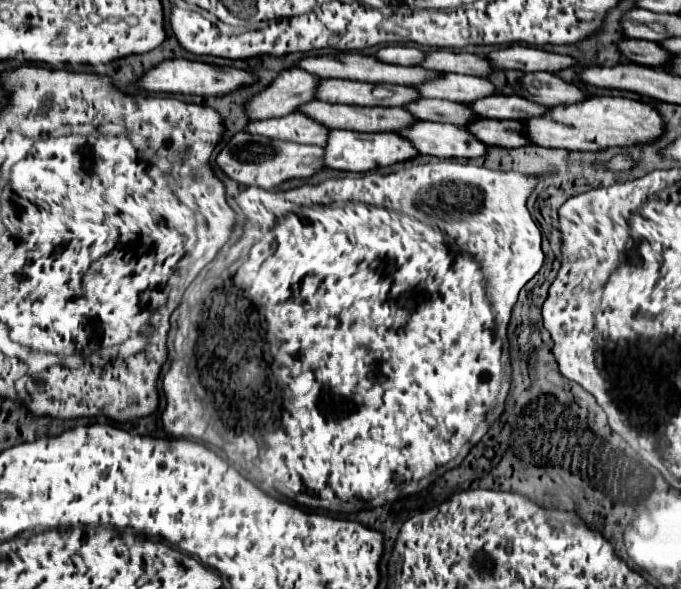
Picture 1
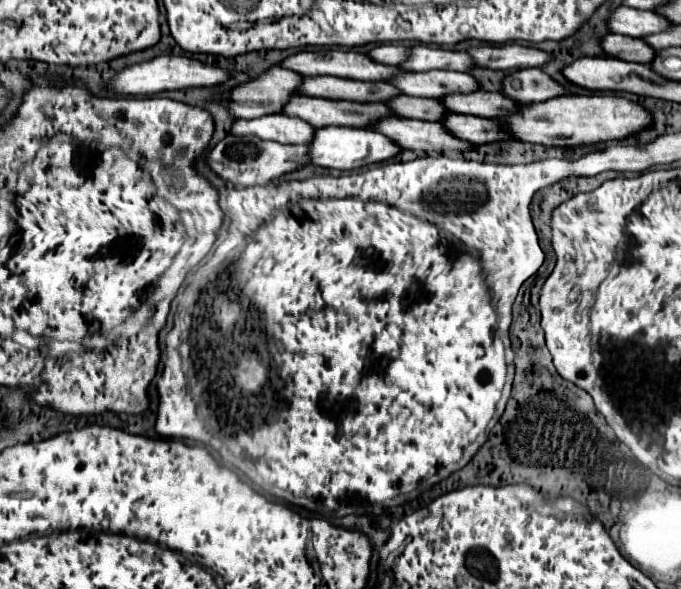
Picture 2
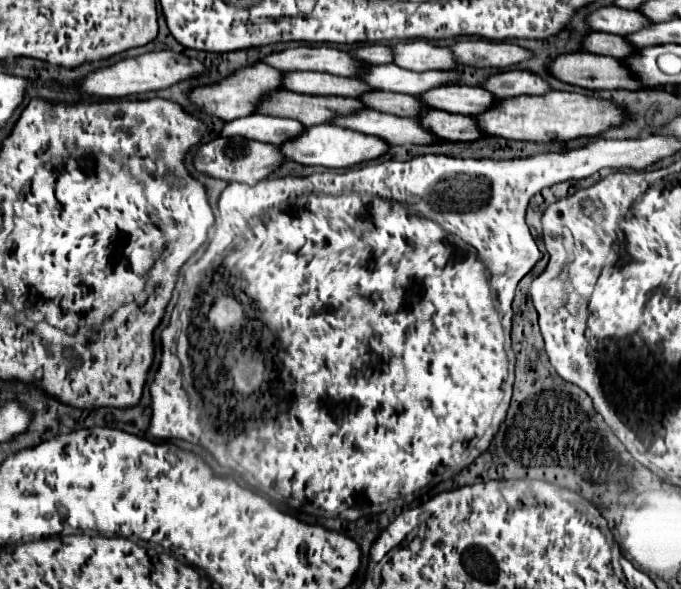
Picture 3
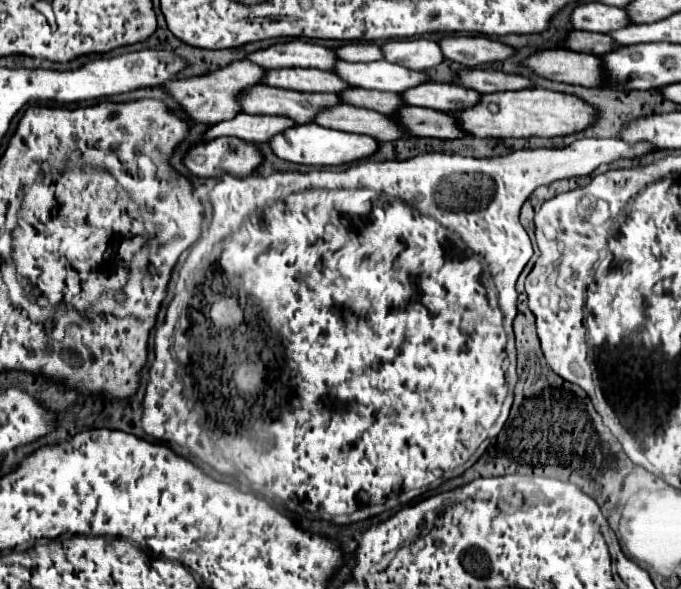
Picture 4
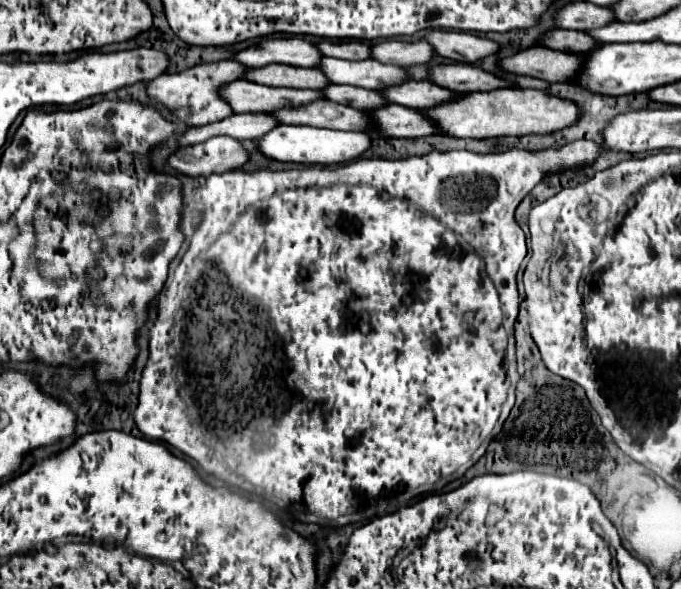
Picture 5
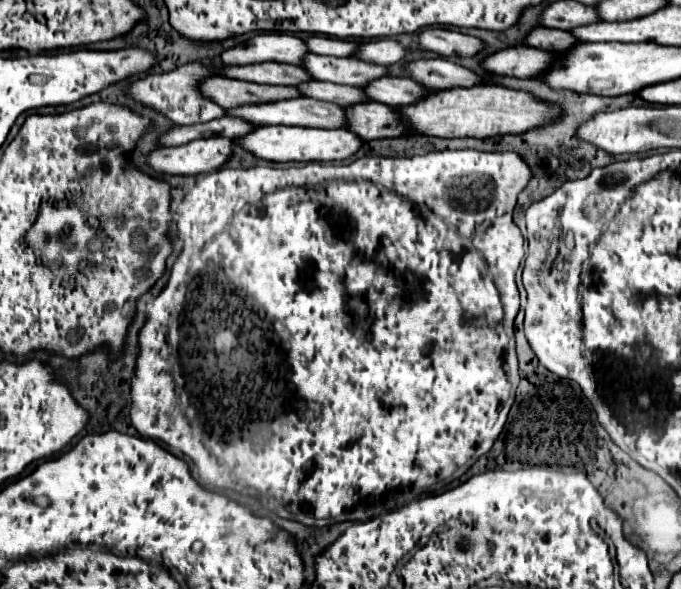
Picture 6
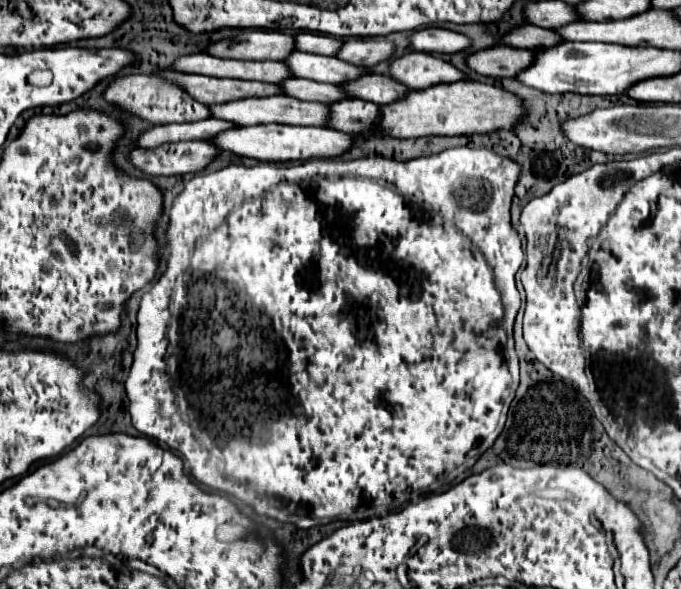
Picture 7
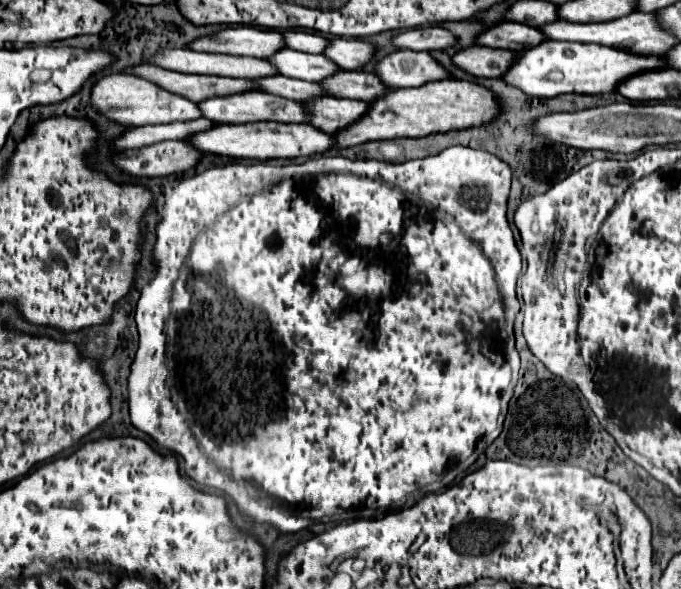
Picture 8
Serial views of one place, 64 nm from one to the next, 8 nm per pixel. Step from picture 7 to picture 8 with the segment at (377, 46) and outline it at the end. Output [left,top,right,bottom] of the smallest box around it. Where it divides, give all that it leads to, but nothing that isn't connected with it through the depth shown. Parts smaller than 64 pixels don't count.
[322,38,374,70]

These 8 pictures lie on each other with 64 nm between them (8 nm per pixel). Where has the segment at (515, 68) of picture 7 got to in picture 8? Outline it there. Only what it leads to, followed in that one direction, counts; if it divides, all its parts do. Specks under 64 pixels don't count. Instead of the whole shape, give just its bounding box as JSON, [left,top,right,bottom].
[452,46,514,78]

